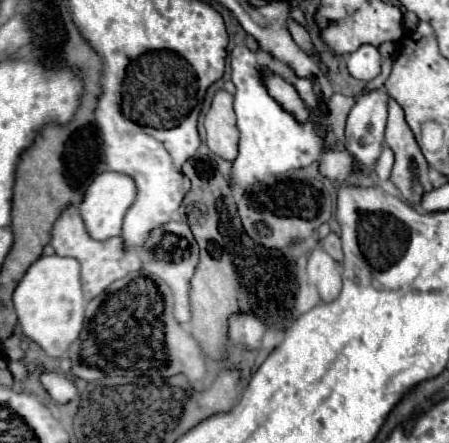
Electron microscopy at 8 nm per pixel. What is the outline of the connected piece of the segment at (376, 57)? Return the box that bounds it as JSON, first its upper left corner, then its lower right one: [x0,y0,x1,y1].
[347,45,381,81]

